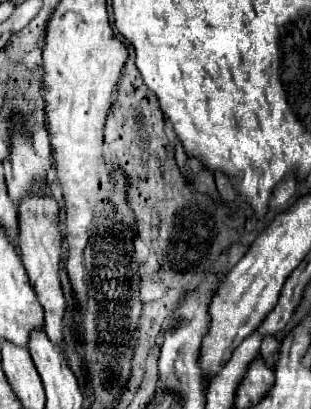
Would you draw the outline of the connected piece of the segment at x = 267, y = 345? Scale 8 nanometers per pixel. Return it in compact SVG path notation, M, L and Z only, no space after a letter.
M266 336L266 340L262 340L260 356L264 358L264 362L276 362L276 358L278 358L278 342L276 342L276 336Z

